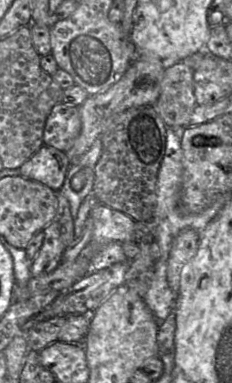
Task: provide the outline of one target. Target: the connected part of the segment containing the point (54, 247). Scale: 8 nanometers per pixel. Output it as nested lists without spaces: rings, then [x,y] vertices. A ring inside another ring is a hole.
[[[53,220],[44,228],[42,246],[30,265],[31,276],[38,277],[52,272],[62,262],[66,250],[61,240],[58,223]]]

